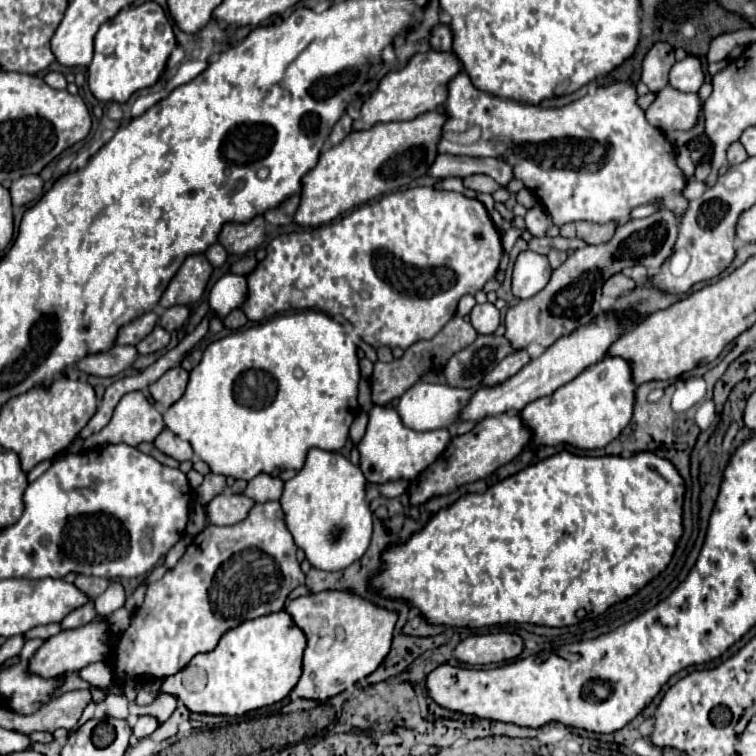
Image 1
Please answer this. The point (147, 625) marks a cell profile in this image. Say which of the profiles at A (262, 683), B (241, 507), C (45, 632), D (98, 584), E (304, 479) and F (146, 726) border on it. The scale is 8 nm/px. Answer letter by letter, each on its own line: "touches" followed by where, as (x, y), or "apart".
A: touches (219, 640)
B: touches (234, 523)
C: apart
D: apart
E: touches (287, 526)
F: apart

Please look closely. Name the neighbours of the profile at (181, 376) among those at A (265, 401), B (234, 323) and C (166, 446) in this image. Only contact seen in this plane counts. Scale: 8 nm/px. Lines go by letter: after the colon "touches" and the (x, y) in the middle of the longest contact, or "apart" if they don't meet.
A: touches (181, 396)
B: apart
C: apart

